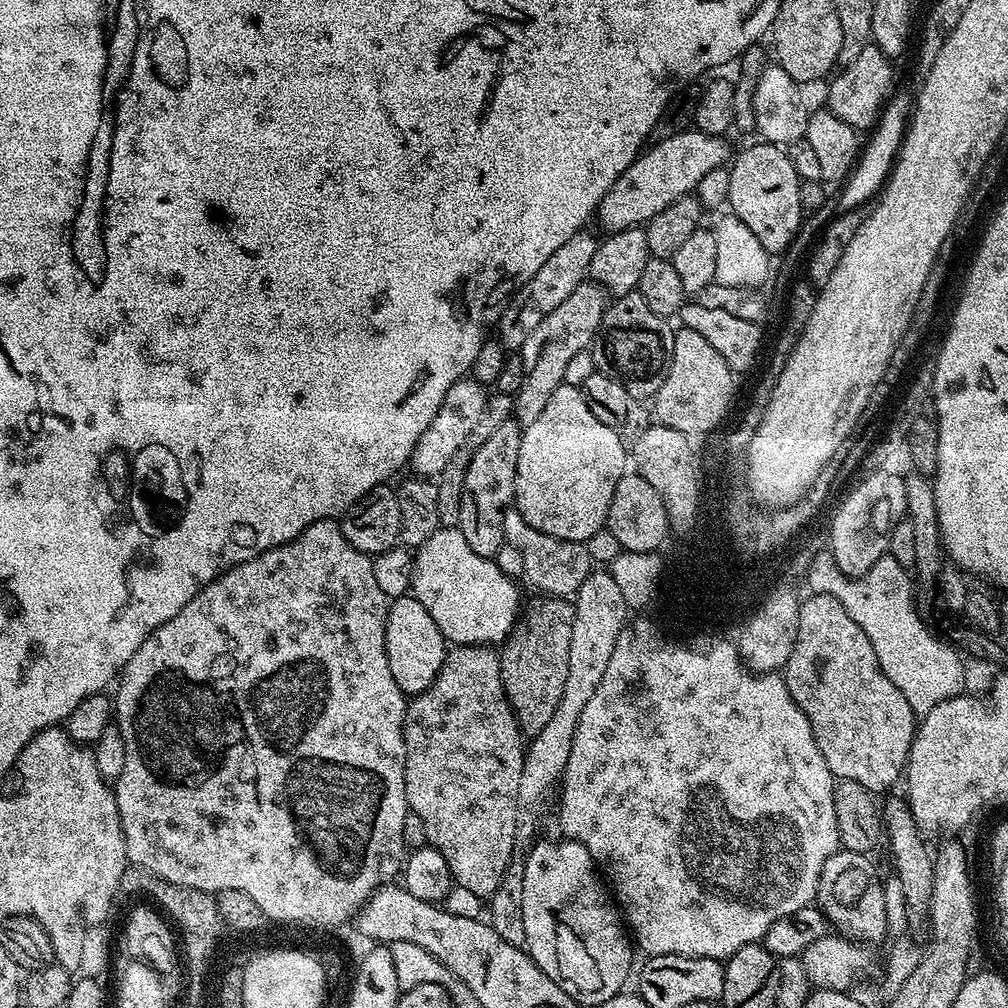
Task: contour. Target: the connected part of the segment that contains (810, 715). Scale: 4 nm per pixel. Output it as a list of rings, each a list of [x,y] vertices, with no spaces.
[[[827,594],[815,595],[809,600],[805,599],[800,605],[794,650],[782,669],[784,685],[790,690],[797,706],[806,714],[814,738],[818,742],[818,750],[822,754],[822,758],[826,758],[826,766],[832,771],[833,777],[837,781],[853,780],[862,786],[866,786],[866,790],[870,790],[874,794],[881,794],[880,792],[886,791],[887,788],[894,787],[899,780],[901,783],[902,777],[905,775],[908,767],[908,755],[912,749],[912,739],[916,736],[918,717],[913,712],[910,702],[906,702],[906,698],[902,698],[898,686],[894,686],[894,682],[890,682],[890,678],[886,678],[886,674],[882,674],[882,666],[878,666],[878,654],[874,654],[874,646],[870,642],[870,638],[866,638],[866,630],[862,630],[862,626],[858,626],[858,622],[854,622],[854,618],[850,618],[850,614],[846,614],[842,602],[838,602],[838,598]]]

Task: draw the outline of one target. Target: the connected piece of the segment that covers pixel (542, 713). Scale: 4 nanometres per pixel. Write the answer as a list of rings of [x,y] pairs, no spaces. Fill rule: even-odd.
[[[544,598],[528,621],[521,623],[499,649],[504,693],[525,737],[533,738],[551,721],[562,702],[569,673],[573,605],[564,598]]]

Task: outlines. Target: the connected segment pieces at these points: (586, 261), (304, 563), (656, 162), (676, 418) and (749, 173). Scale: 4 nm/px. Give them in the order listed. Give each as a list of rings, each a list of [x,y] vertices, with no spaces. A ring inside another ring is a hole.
[[[588,230],[575,232],[569,240],[562,242],[562,246],[558,246],[558,250],[554,250],[550,258],[546,258],[546,262],[542,262],[542,270],[538,270],[534,278],[527,280],[512,299],[504,305],[498,321],[498,329],[500,328],[498,339],[505,349],[521,348],[526,338],[530,338],[531,332],[538,327],[538,322],[542,322],[542,318],[550,314],[554,306],[566,302],[566,298],[574,294],[577,286],[589,279],[597,243],[597,237],[592,237]]]
[[[335,519],[319,520],[314,522],[302,534],[298,534],[298,538],[294,538],[277,548],[259,552],[254,558],[236,564],[215,576],[206,587],[198,590],[198,594],[194,598],[190,598],[190,602],[186,602],[186,606],[182,606],[182,610],[178,610],[178,614],[174,614],[174,618],[170,618],[170,622],[162,622],[162,626],[158,626],[158,630],[151,632],[146,638],[146,642],[142,642],[142,646],[138,646],[134,658],[130,658],[130,662],[120,673],[118,683],[115,685],[115,688],[117,687],[116,692],[114,691],[114,724],[115,727],[119,728],[122,734],[122,742],[126,746],[126,766],[122,766],[122,774],[114,782],[114,791],[116,793],[118,814],[120,815],[120,825],[124,831],[124,849],[128,855],[129,865],[142,868],[151,876],[157,876],[166,882],[174,882],[178,886],[186,886],[202,892],[251,889],[254,894],[261,896],[266,911],[272,913],[272,916],[283,917],[283,920],[286,921],[307,922],[307,924],[312,925],[339,924],[345,917],[356,916],[374,892],[377,892],[386,884],[393,883],[401,875],[402,865],[406,859],[403,827],[410,813],[408,799],[406,798],[406,782],[404,781],[404,763],[406,762],[404,709],[406,707],[406,697],[404,691],[398,686],[398,682],[394,682],[394,674],[390,674],[390,662],[386,658],[384,631],[386,630],[389,603],[390,599],[386,593],[382,592],[377,579],[374,578],[373,557],[369,556],[367,552],[350,546],[350,542],[346,542],[339,523]],[[231,723],[237,727],[239,732],[244,732],[244,752],[238,752],[238,760],[234,760],[238,764],[236,766],[238,772],[218,772],[218,764],[214,764],[214,760],[218,760],[218,743],[228,738],[228,727]]]
[[[689,130],[645,147],[602,198],[598,220],[600,216],[600,224],[605,228],[603,231],[611,234],[647,225],[659,212],[666,210],[670,202],[678,202],[678,198],[695,193],[698,182],[702,182],[710,170],[729,163],[730,155],[724,142],[724,136]]]
[[[680,326],[675,329],[675,334],[668,373],[654,397],[654,416],[659,423],[684,432],[689,438],[696,438],[703,432],[714,431],[723,422],[732,404],[734,373],[722,354],[718,354],[718,350],[714,350],[698,330]]]
[[[755,142],[740,157],[731,161],[730,194],[727,207],[731,215],[738,217],[746,226],[750,226],[750,234],[762,242],[762,246],[770,254],[787,253],[792,241],[800,233],[804,207],[800,201],[800,175],[794,170],[794,162],[790,162],[787,151],[783,147],[767,142]]]

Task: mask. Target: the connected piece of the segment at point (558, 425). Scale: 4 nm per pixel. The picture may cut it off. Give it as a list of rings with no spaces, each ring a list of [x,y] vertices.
[[[561,384],[558,390],[554,390],[554,394],[550,394],[550,402],[546,402],[537,420],[526,425],[520,433],[515,511],[520,512],[522,518],[534,526],[534,530],[542,530],[542,534],[581,542],[590,539],[607,525],[614,490],[626,474],[626,444],[624,448],[620,434],[617,429],[606,426],[606,422],[598,422],[598,418],[594,418],[580,388]]]

